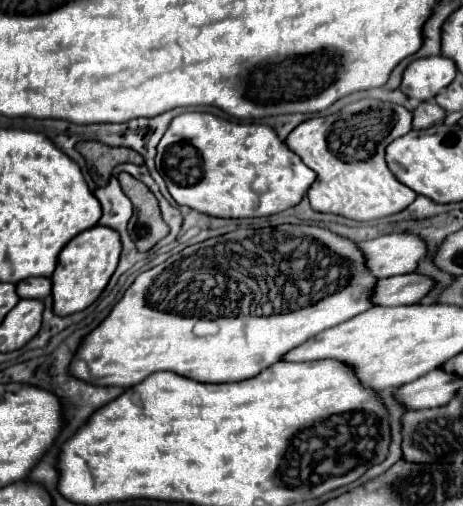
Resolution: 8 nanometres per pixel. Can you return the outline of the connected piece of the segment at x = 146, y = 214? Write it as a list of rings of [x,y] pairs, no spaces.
[[[127,172],[119,174],[123,192],[133,202],[133,216],[129,220],[129,236],[139,252],[151,250],[161,238],[169,234],[169,226],[161,218],[159,202],[153,192]]]

